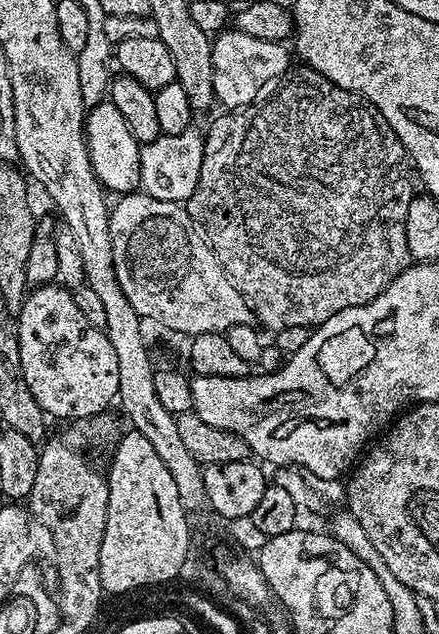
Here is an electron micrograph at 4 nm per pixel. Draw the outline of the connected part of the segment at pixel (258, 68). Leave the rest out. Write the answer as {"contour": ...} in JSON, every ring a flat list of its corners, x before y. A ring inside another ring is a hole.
{"contour":[[235,27,222,30,214,38,212,47,214,98,229,111,252,106,267,85,288,74,289,53,286,48,288,46,282,42,259,39,239,32]]}

